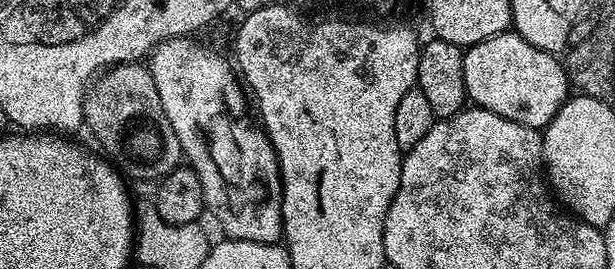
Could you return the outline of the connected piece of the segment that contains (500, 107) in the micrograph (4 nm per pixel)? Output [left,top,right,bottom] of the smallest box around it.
[464,31,570,130]

